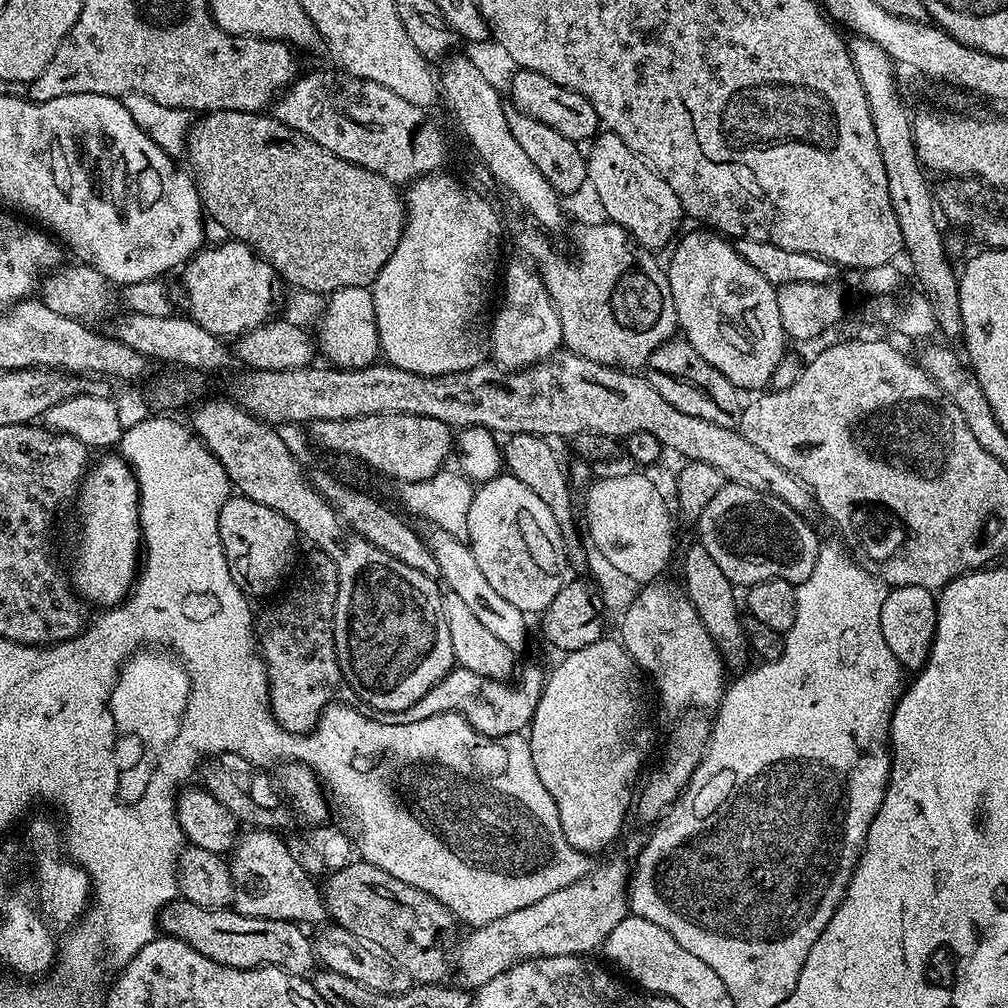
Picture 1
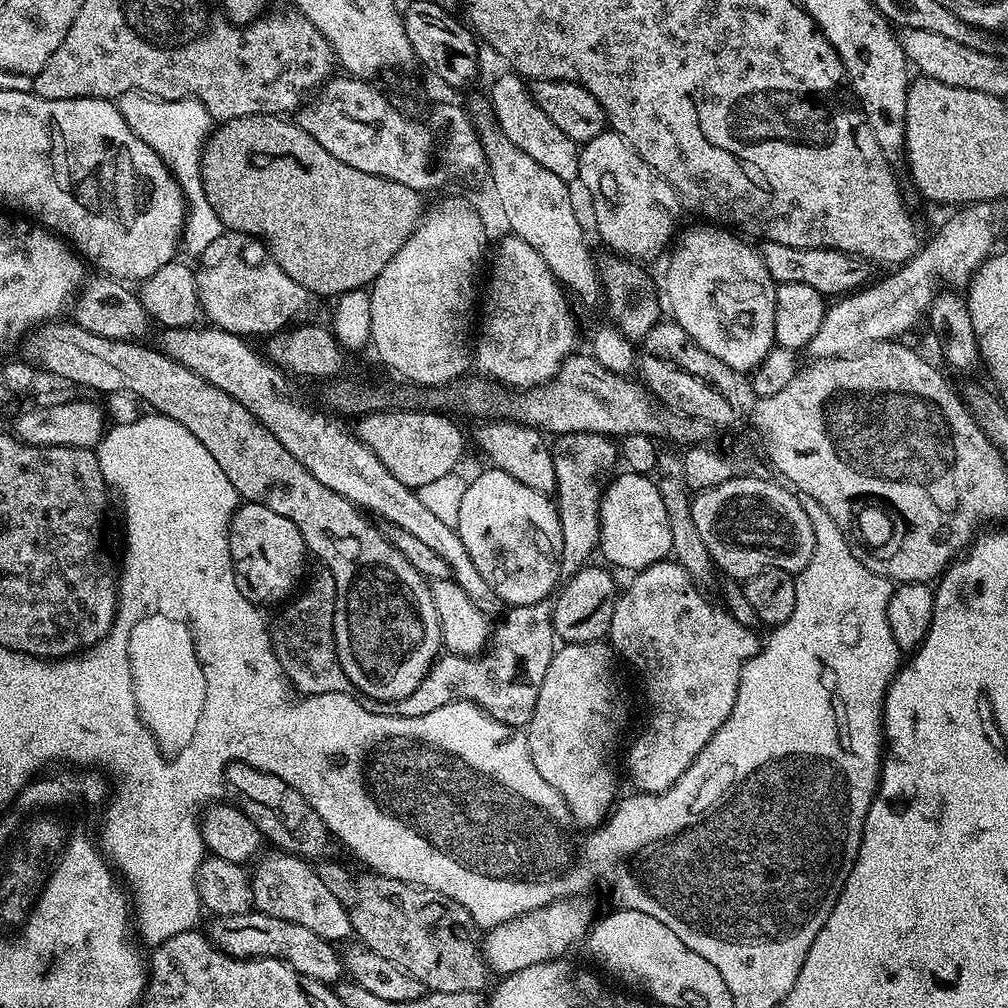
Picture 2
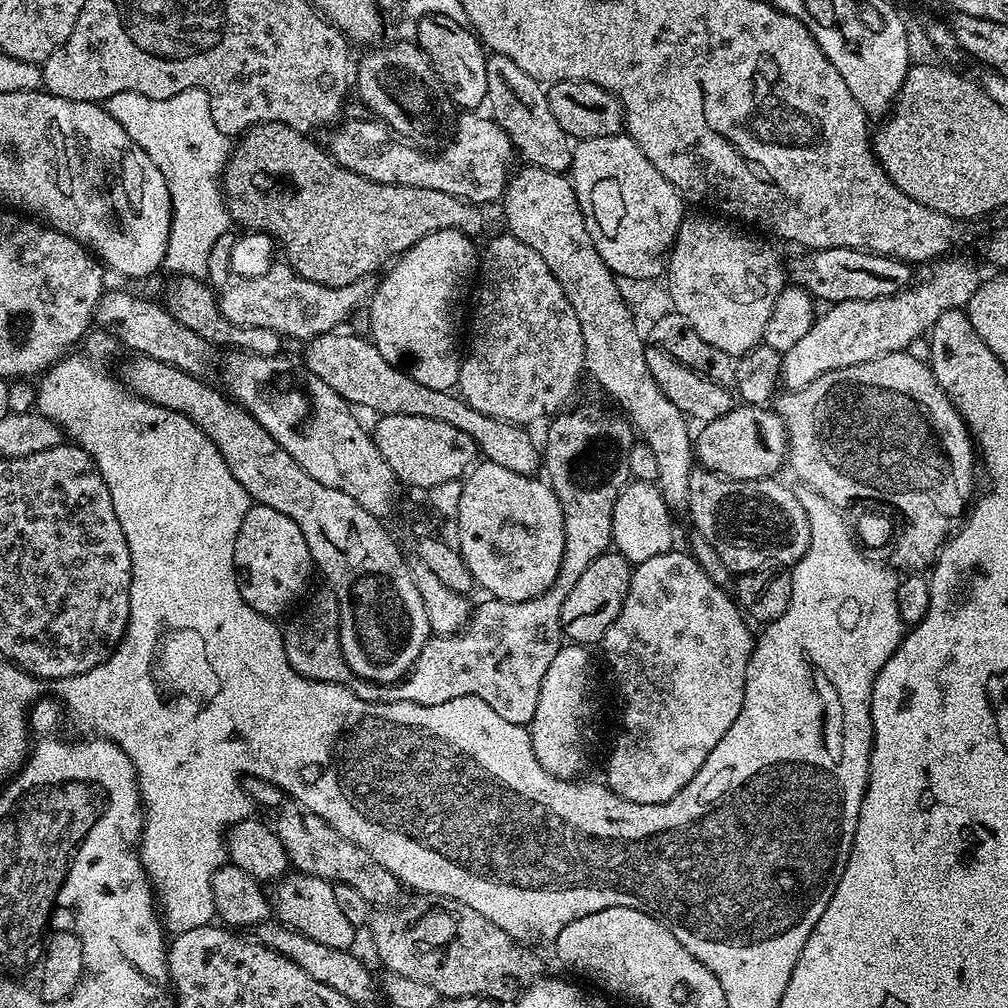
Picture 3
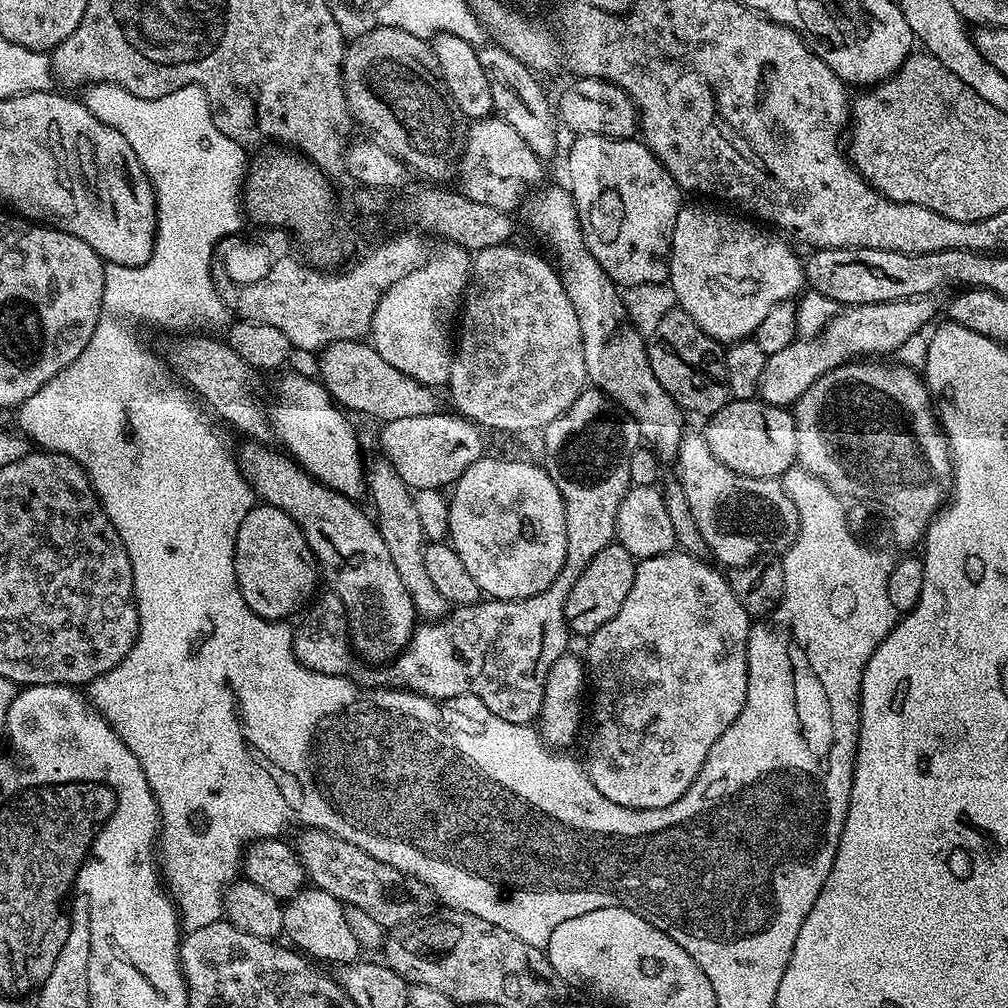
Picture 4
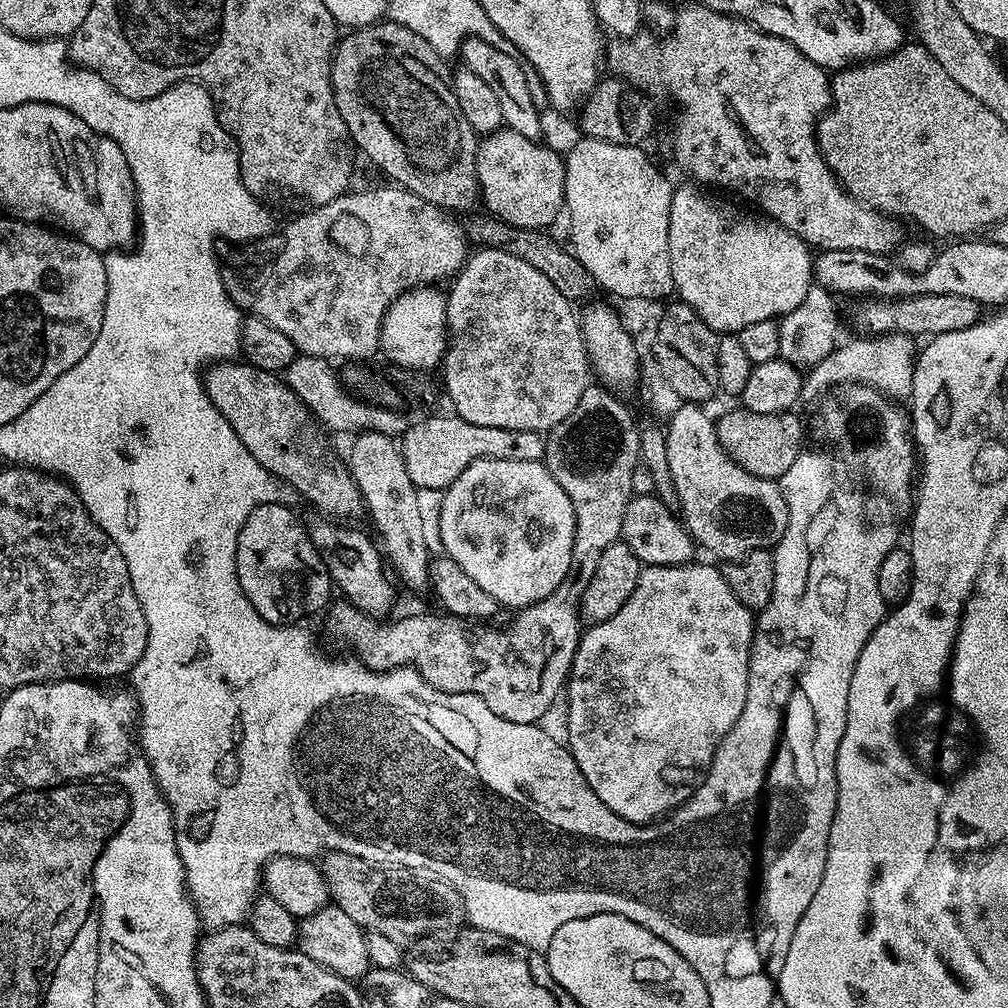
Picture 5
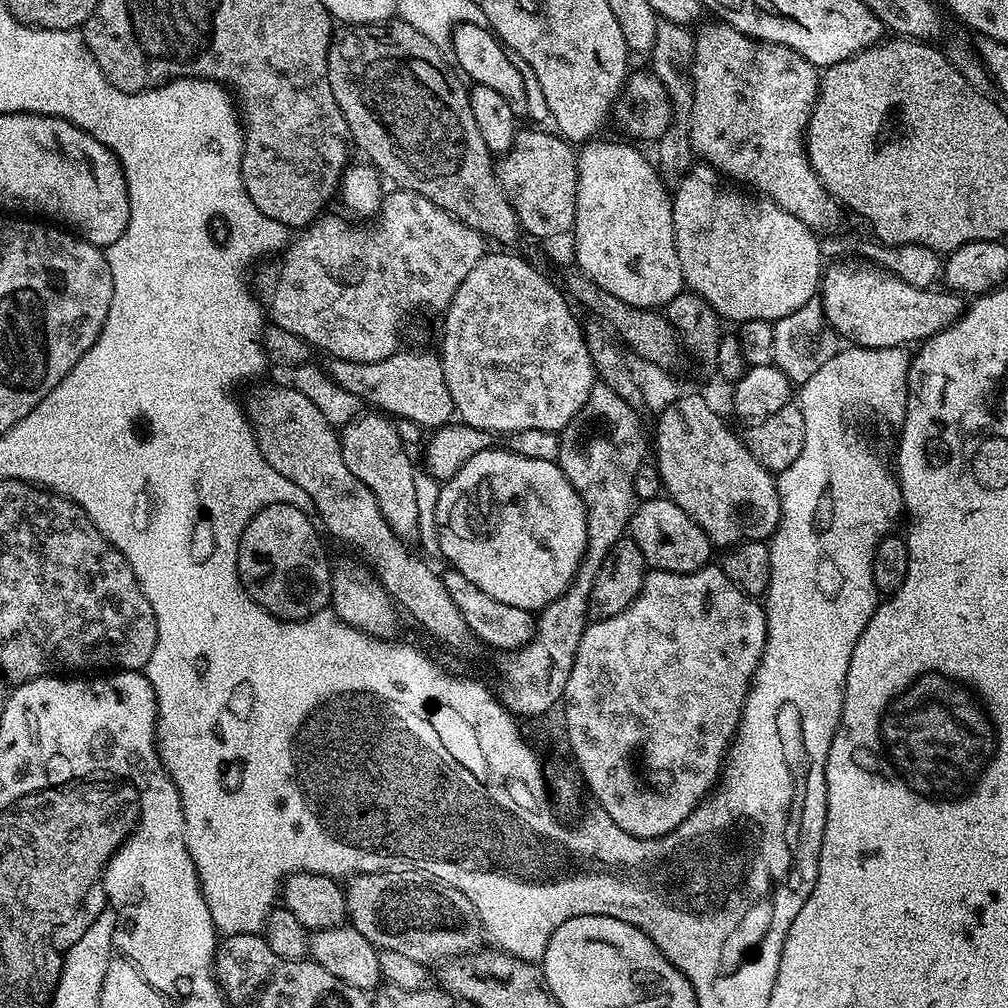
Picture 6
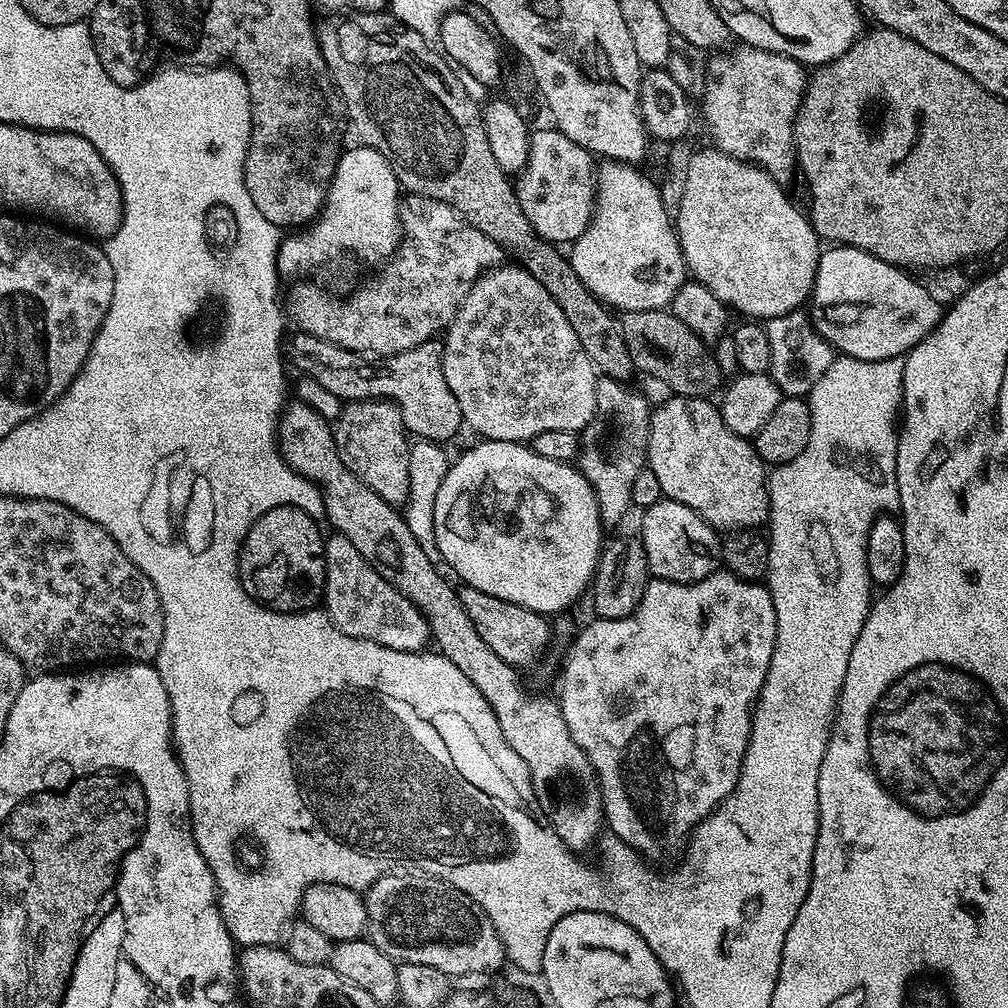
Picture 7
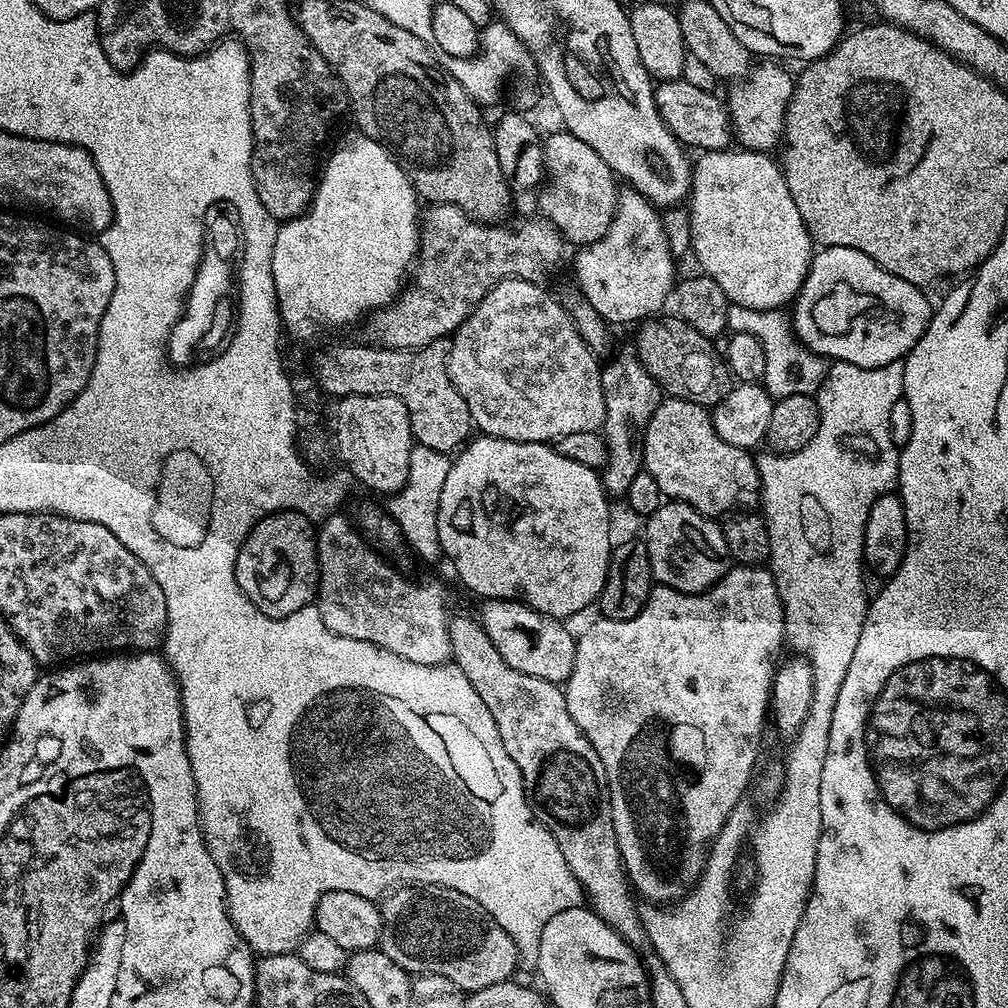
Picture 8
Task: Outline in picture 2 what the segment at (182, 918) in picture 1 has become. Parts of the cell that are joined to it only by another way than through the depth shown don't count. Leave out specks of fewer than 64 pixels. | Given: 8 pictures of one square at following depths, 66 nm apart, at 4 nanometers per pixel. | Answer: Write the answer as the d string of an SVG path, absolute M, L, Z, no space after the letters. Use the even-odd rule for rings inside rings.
M255 910L233 916L217 916L211 922L213 924L206 928L207 935L227 956L236 956L240 960L281 960L300 973L305 981L315 982L320 986L335 985L345 975L344 961L337 945L326 938L318 938L314 930L298 926L298 922L286 922L286 918L274 918Z

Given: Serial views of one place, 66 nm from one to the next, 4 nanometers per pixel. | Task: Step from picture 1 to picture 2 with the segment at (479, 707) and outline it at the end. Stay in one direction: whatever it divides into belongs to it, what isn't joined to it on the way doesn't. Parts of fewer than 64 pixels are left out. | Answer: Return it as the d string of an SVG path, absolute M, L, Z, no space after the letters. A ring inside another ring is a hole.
M547 599L539 600L537 604L518 604L509 607L504 621L497 628L495 625L487 651L479 656L441 655L426 674L426 678L422 678L414 694L395 702L381 703L378 711L387 716L417 716L430 714L430 710L438 710L438 706L446 706L455 700L469 700L471 704L477 704L483 712L493 716L500 724L508 724L517 730L523 729L534 714L538 690L542 690L546 670L550 670L550 662L558 647L558 637L552 625L552 606L553 601Z

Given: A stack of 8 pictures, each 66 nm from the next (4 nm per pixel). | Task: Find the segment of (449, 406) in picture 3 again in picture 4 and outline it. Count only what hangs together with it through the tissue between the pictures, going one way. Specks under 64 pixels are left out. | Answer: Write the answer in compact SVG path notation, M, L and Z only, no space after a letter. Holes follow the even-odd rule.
M343 340L328 344L319 353L319 381L322 382L332 399L349 413L361 412L384 424L398 418L418 418L418 414L434 414L441 411L442 404L436 397L435 387L394 370L382 354L364 340Z

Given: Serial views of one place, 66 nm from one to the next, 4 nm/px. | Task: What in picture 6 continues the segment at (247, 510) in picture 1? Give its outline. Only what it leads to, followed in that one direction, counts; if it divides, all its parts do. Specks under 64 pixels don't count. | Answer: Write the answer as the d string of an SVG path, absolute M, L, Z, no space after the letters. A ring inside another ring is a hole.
M271 504L250 518L250 526L246 526L240 539L240 581L263 608L279 620L305 620L307 616L325 611L332 599L334 568L328 565L321 533L311 519L309 513L289 504Z

